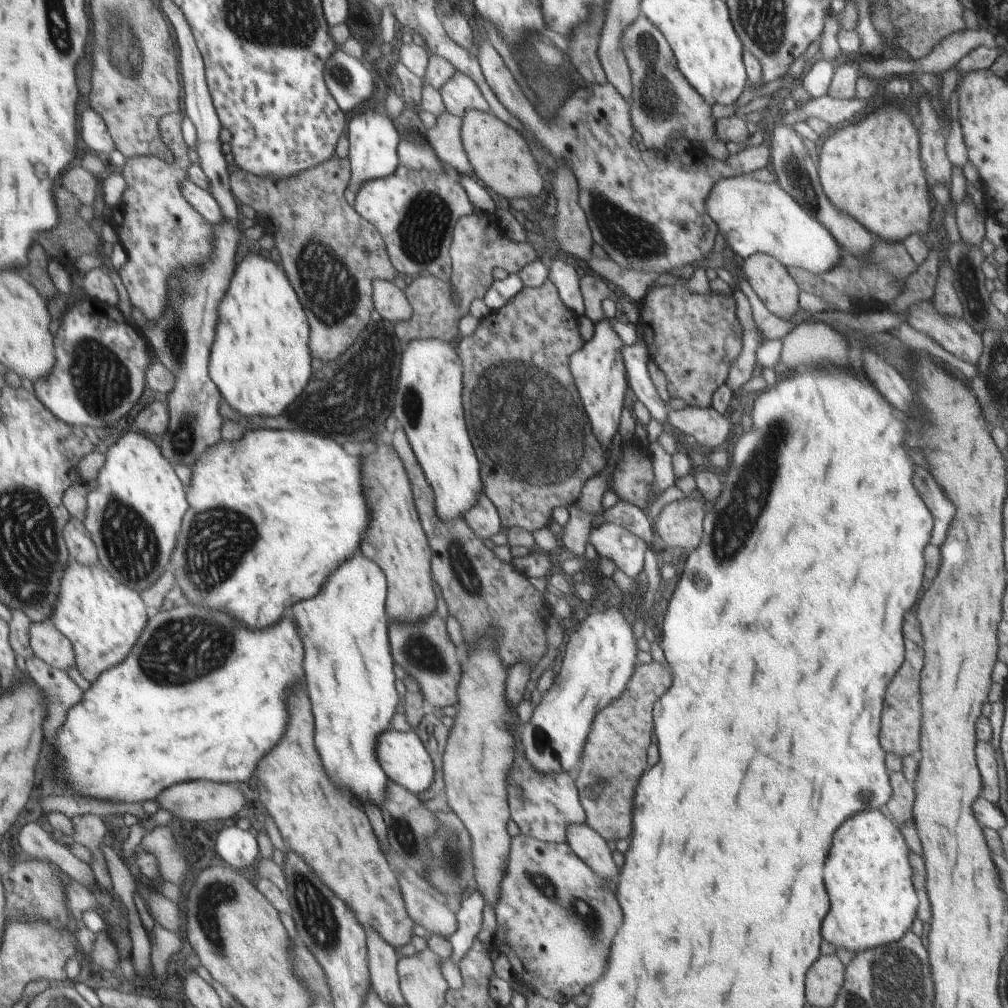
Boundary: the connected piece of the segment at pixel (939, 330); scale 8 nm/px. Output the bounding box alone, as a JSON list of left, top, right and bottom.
[909,302,982,363]

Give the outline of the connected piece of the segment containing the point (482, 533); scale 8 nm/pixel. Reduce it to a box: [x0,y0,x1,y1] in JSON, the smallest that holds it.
[463,491,501,539]

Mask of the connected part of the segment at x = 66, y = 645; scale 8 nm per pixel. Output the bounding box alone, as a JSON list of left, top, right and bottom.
[29,622,76,670]

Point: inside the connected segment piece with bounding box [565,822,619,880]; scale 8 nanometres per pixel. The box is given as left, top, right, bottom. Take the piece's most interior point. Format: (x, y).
(590, 846)

